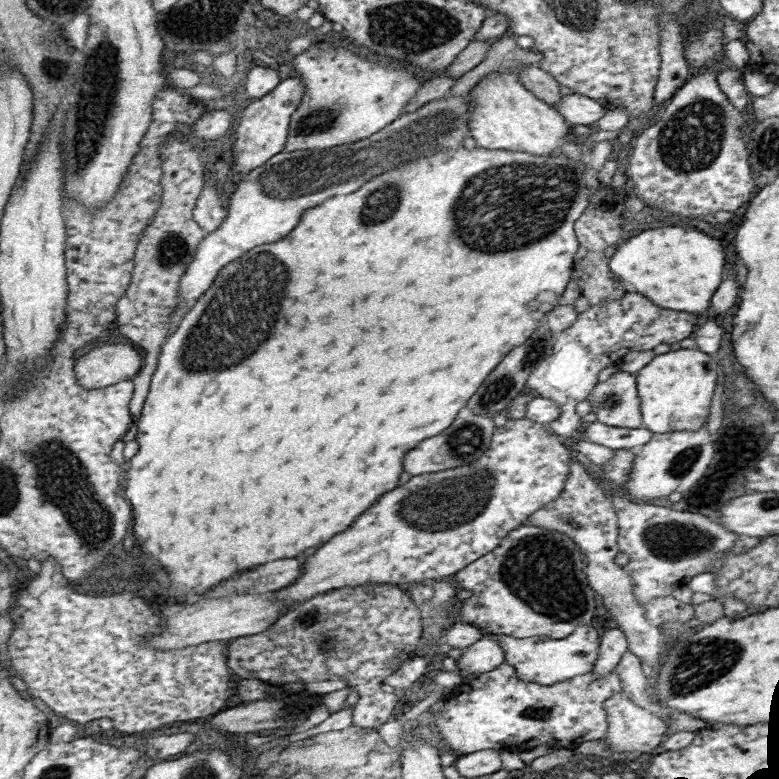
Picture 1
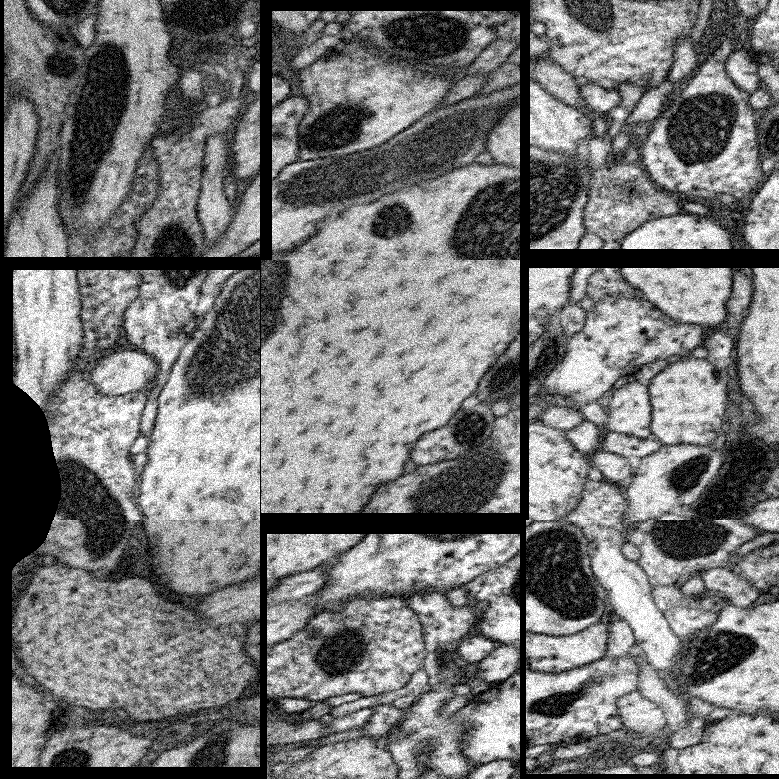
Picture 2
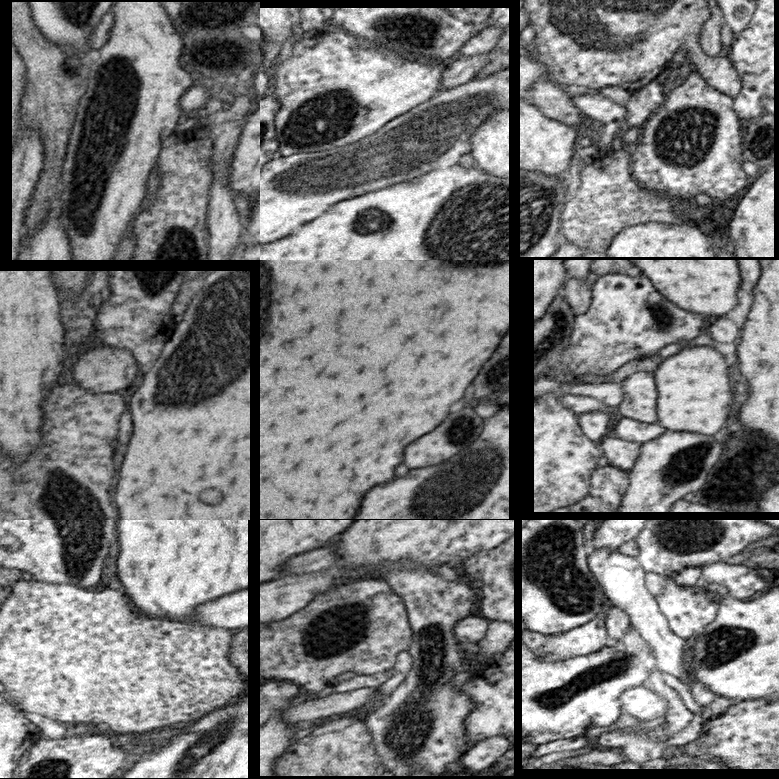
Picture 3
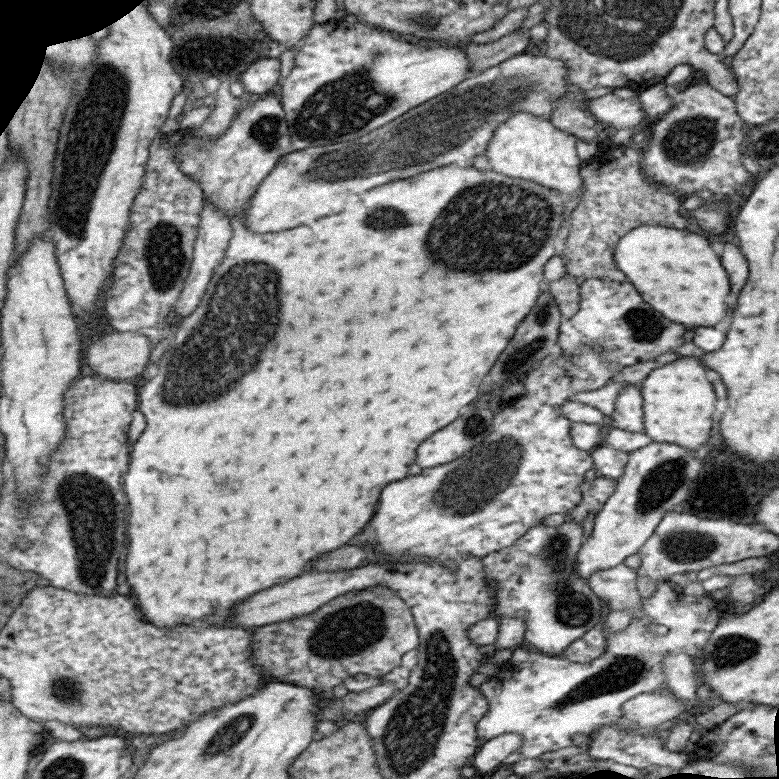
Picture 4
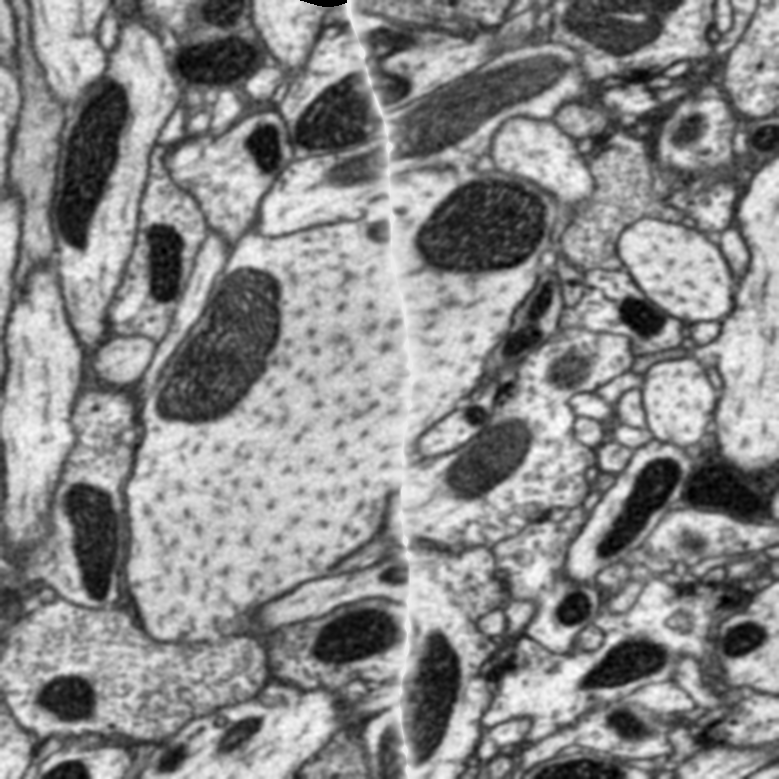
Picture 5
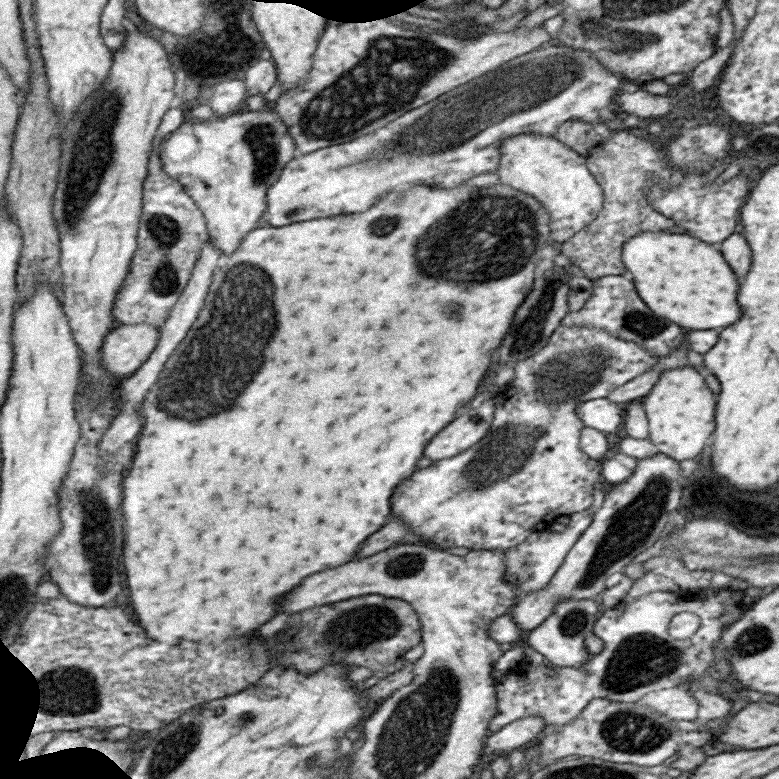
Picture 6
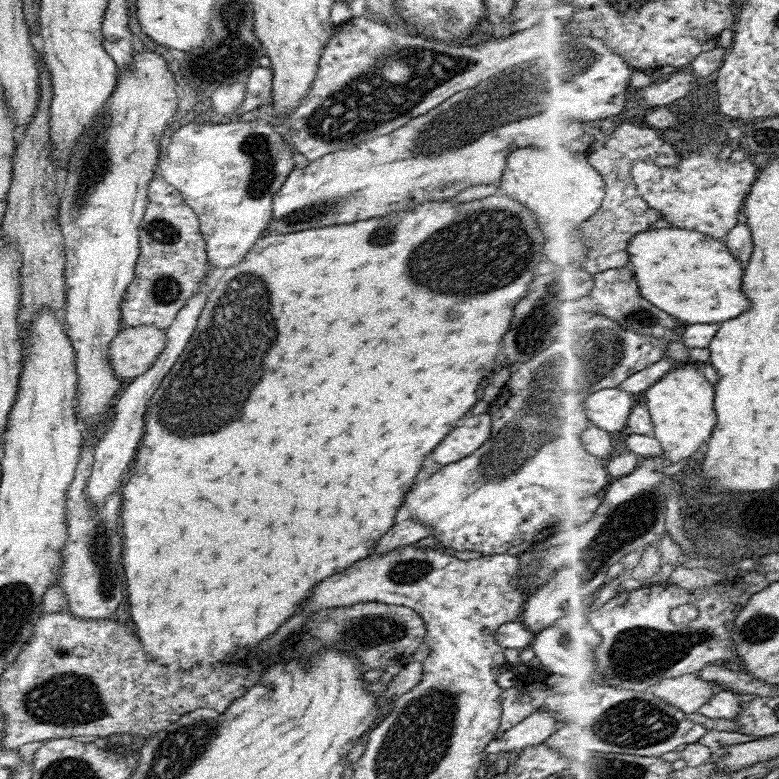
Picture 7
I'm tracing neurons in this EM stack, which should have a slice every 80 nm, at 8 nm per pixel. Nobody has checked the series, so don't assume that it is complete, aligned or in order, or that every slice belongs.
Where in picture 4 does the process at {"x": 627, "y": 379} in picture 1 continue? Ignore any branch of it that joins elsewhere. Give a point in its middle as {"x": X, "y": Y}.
{"x": 629, "y": 416}

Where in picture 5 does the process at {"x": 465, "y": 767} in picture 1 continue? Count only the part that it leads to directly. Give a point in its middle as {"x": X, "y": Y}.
{"x": 510, "y": 734}

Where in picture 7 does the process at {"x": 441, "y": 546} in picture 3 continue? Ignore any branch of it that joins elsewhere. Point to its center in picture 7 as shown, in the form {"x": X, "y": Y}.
{"x": 534, "y": 477}

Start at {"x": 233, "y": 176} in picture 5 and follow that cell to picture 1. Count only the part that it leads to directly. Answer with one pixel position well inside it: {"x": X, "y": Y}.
{"x": 263, "y": 134}

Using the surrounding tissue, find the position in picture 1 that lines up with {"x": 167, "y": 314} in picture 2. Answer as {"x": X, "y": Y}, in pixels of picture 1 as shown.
{"x": 154, "y": 304}

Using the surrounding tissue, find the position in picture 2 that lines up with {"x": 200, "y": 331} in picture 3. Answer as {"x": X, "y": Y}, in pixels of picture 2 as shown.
{"x": 223, "y": 330}

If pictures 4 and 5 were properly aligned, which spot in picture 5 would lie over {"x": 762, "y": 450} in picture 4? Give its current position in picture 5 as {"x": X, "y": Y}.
{"x": 761, "y": 443}

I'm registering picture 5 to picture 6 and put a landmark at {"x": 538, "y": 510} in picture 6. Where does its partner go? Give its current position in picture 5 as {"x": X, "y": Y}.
{"x": 537, "y": 503}

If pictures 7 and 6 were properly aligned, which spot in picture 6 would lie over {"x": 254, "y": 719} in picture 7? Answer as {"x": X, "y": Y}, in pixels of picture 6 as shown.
{"x": 254, "y": 712}

